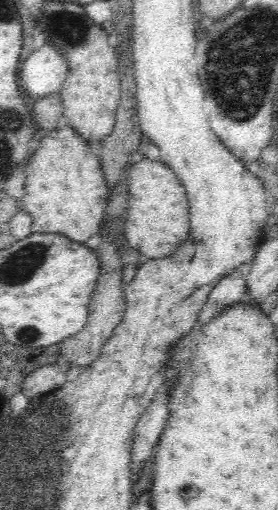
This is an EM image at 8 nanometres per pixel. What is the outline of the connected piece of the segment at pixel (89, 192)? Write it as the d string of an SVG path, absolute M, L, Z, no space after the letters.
M67 124L47 132L47 135L39 141L39 147L27 161L24 170L27 181L23 197L19 200L18 205L21 210L27 211L32 216L33 232L59 233L77 243L85 243L91 235L97 233L106 215L109 190L107 190L102 174L100 158L93 152L90 143L78 134L78 131Z

